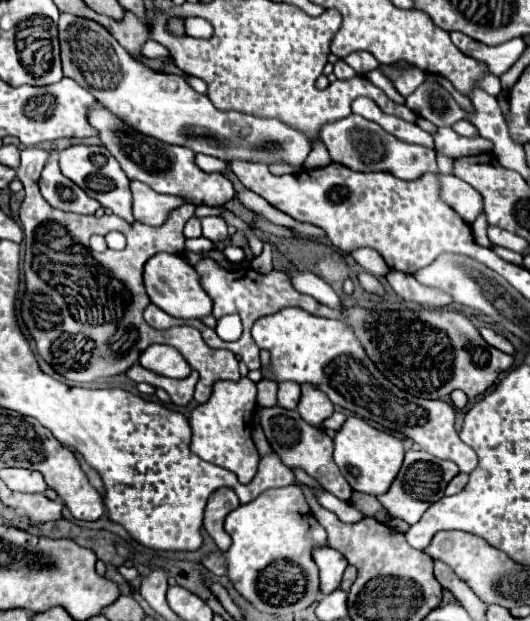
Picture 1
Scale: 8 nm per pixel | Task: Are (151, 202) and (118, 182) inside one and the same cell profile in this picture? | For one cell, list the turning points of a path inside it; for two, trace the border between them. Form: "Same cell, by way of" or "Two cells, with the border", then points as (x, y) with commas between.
Two cells, with the border (131, 182), (129, 188), (133, 197), (132, 211), (133, 216), (135, 217), (135, 222)

